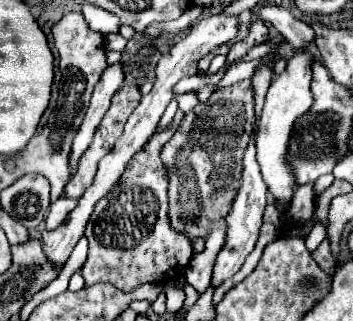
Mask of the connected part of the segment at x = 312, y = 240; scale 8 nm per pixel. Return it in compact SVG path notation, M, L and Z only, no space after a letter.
M313 214L311 219L314 223L314 226L312 230L310 231L307 239L305 239L305 244L306 244L307 249L310 252L313 252L318 248L320 243L325 239L326 229L325 227L323 227L321 223L319 223L317 218L315 217L315 214Z

